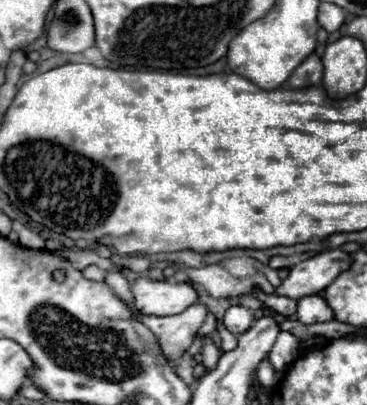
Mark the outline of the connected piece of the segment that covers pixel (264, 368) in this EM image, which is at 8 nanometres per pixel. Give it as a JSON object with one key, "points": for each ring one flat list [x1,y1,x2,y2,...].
{"points":[[268,357,258,365,258,381,260,381,260,385,266,387,266,389,274,387,274,367,272,367,272,363,268,361]]}

